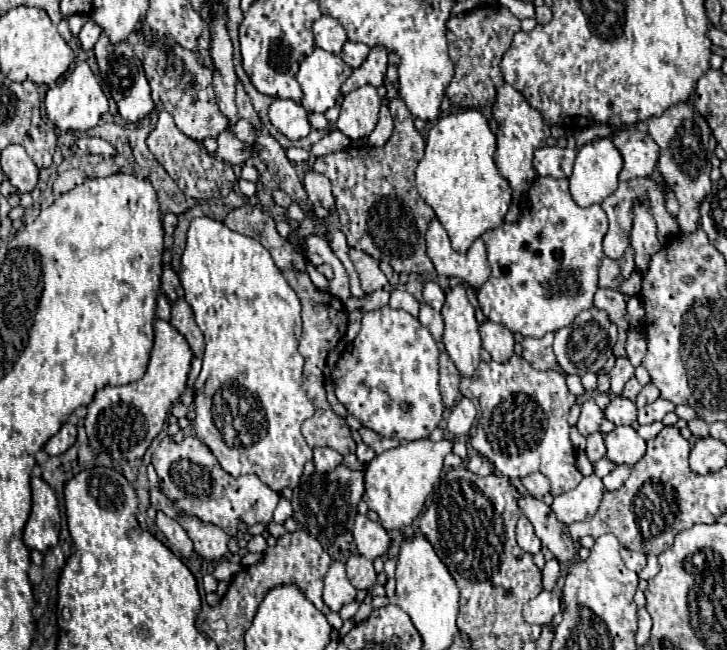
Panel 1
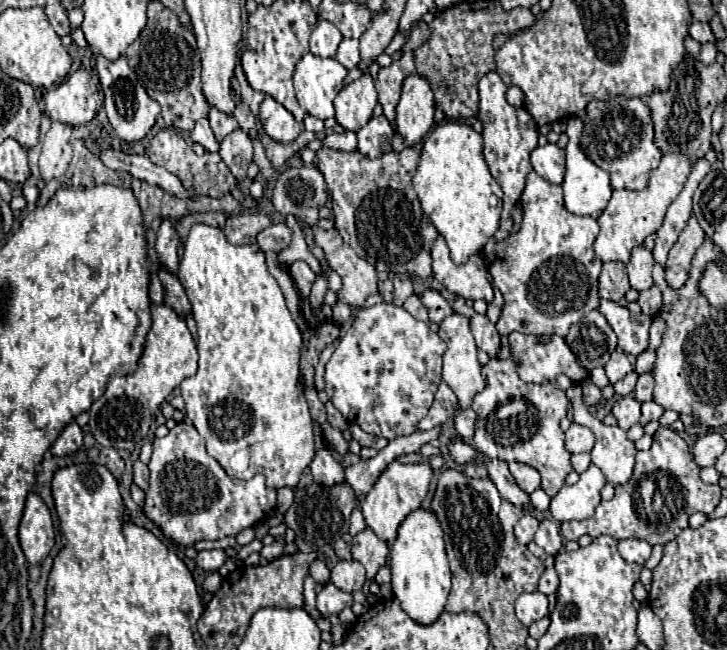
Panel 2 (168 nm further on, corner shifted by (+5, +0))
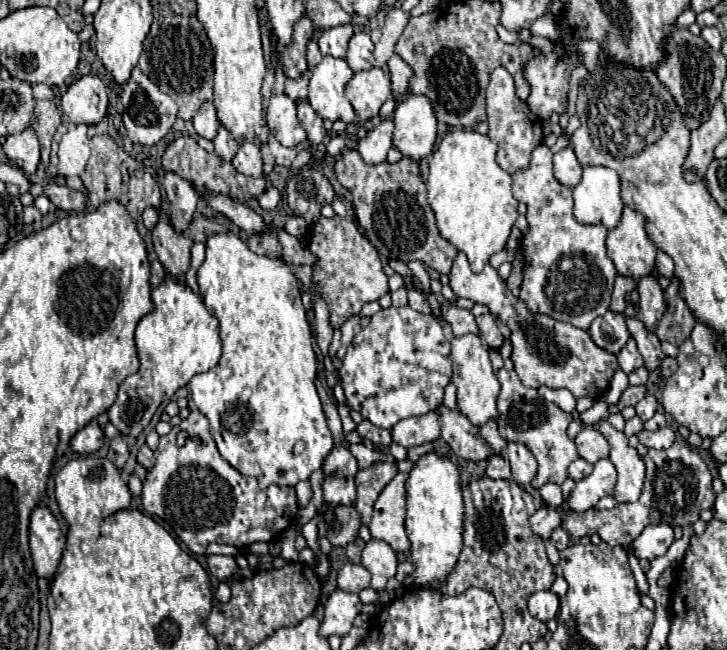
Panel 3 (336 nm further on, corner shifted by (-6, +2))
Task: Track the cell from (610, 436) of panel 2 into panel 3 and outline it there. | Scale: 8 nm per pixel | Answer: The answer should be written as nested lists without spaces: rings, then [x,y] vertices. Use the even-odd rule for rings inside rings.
[[[601,420],[596,428],[604,434],[604,438],[610,444],[610,460],[616,466],[618,472],[618,484],[614,498],[618,502],[636,502],[642,492],[644,482],[644,462],[638,456],[636,448],[628,444],[628,438],[624,432],[616,430],[610,422]]]

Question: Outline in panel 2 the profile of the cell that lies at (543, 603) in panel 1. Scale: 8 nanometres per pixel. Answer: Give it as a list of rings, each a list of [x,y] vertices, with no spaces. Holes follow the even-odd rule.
[[[541,592],[521,594],[515,600],[515,612],[517,612],[517,618],[525,626],[531,626],[535,620],[539,620],[539,618],[549,614],[549,610],[547,610],[547,596],[541,594]]]

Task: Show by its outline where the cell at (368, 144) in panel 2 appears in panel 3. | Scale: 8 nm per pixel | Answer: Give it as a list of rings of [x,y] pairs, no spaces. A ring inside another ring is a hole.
[[[384,118],[378,126],[368,130],[364,138],[360,138],[358,152],[366,164],[380,164],[386,160],[388,150],[392,148],[392,134],[394,134],[394,120]]]

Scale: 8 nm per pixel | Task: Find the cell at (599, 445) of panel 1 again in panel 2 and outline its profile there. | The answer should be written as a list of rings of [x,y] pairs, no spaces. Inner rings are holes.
[[[583,452],[583,454],[573,454],[573,456],[571,456],[571,466],[573,466],[573,470],[575,470],[577,474],[585,472],[585,470],[589,468],[589,464],[591,464],[591,454],[587,454],[587,452]]]

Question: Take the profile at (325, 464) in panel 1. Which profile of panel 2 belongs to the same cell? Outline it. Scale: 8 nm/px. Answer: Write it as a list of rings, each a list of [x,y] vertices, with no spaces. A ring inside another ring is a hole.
[[[313,422],[313,432],[315,448],[317,448],[317,454],[315,454],[315,460],[311,462],[311,472],[313,472],[313,480],[317,484],[323,484],[323,486],[335,486],[335,484],[341,484],[343,482],[343,466],[331,456],[331,452],[323,446],[320,425]]]

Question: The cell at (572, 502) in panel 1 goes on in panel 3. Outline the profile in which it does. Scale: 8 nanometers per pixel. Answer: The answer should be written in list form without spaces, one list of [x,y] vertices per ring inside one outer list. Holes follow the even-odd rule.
[[[602,458],[594,464],[594,472],[580,482],[568,496],[568,506],[574,512],[586,512],[598,504],[600,498],[614,494],[616,486],[616,468],[608,458]]]

